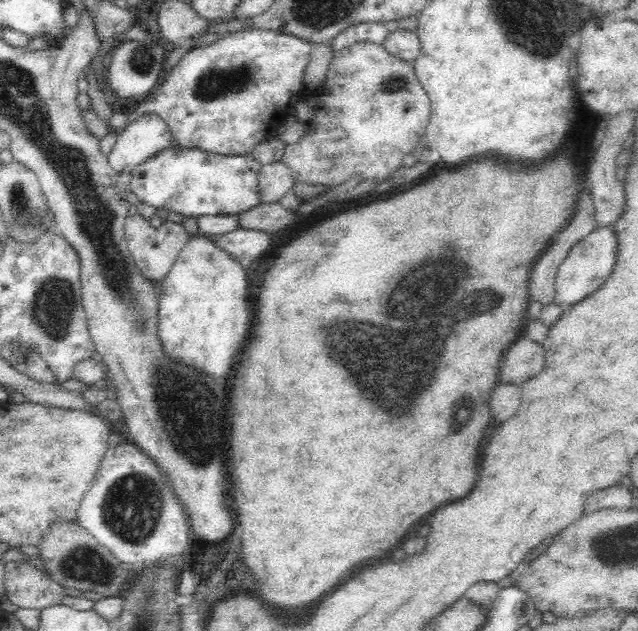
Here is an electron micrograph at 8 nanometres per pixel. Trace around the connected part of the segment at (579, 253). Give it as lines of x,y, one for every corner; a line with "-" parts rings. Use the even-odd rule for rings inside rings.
599,226
588,236
583,237
560,265
555,278
555,293
553,301
563,308
569,308
578,303
587,294
598,290
606,278
612,273
618,256
618,239
612,227

